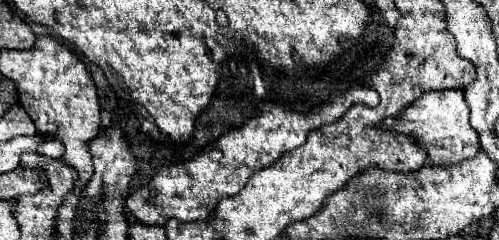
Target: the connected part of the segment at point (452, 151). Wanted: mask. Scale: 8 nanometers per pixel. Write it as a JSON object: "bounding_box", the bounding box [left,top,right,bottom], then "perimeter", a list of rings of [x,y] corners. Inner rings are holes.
{"bounding_box":[380,89,480,165],"perimeter":[[[448,89],[448,91],[432,91],[424,93],[414,101],[414,105],[408,105],[398,117],[388,117],[380,123],[384,131],[402,133],[418,141],[422,149],[426,149],[428,157],[434,165],[458,165],[464,159],[476,157],[480,151],[478,133],[470,127],[468,121],[468,107],[464,103],[464,91],[462,89]]]}

